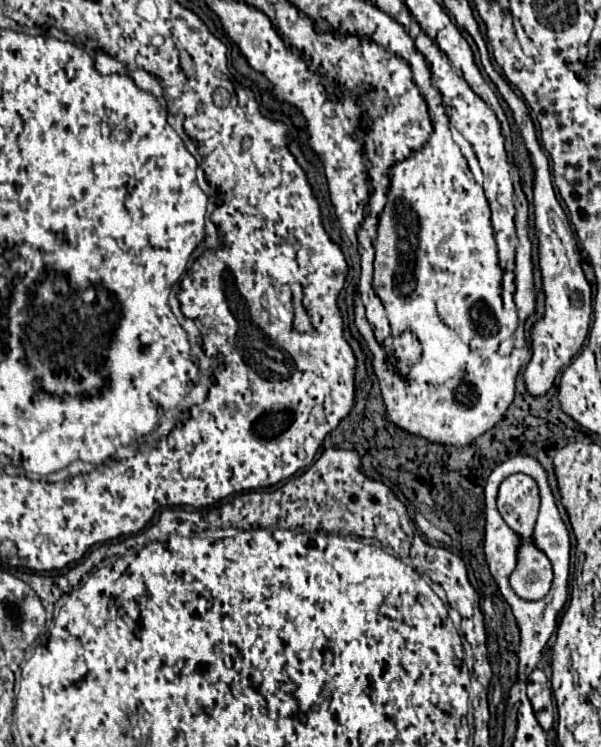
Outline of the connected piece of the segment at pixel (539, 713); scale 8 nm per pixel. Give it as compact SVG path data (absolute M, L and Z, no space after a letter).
M533 670L527 680L527 696L535 710L537 722L543 730L549 730L555 721L556 710L553 703L553 694L547 684L547 676L543 670Z

